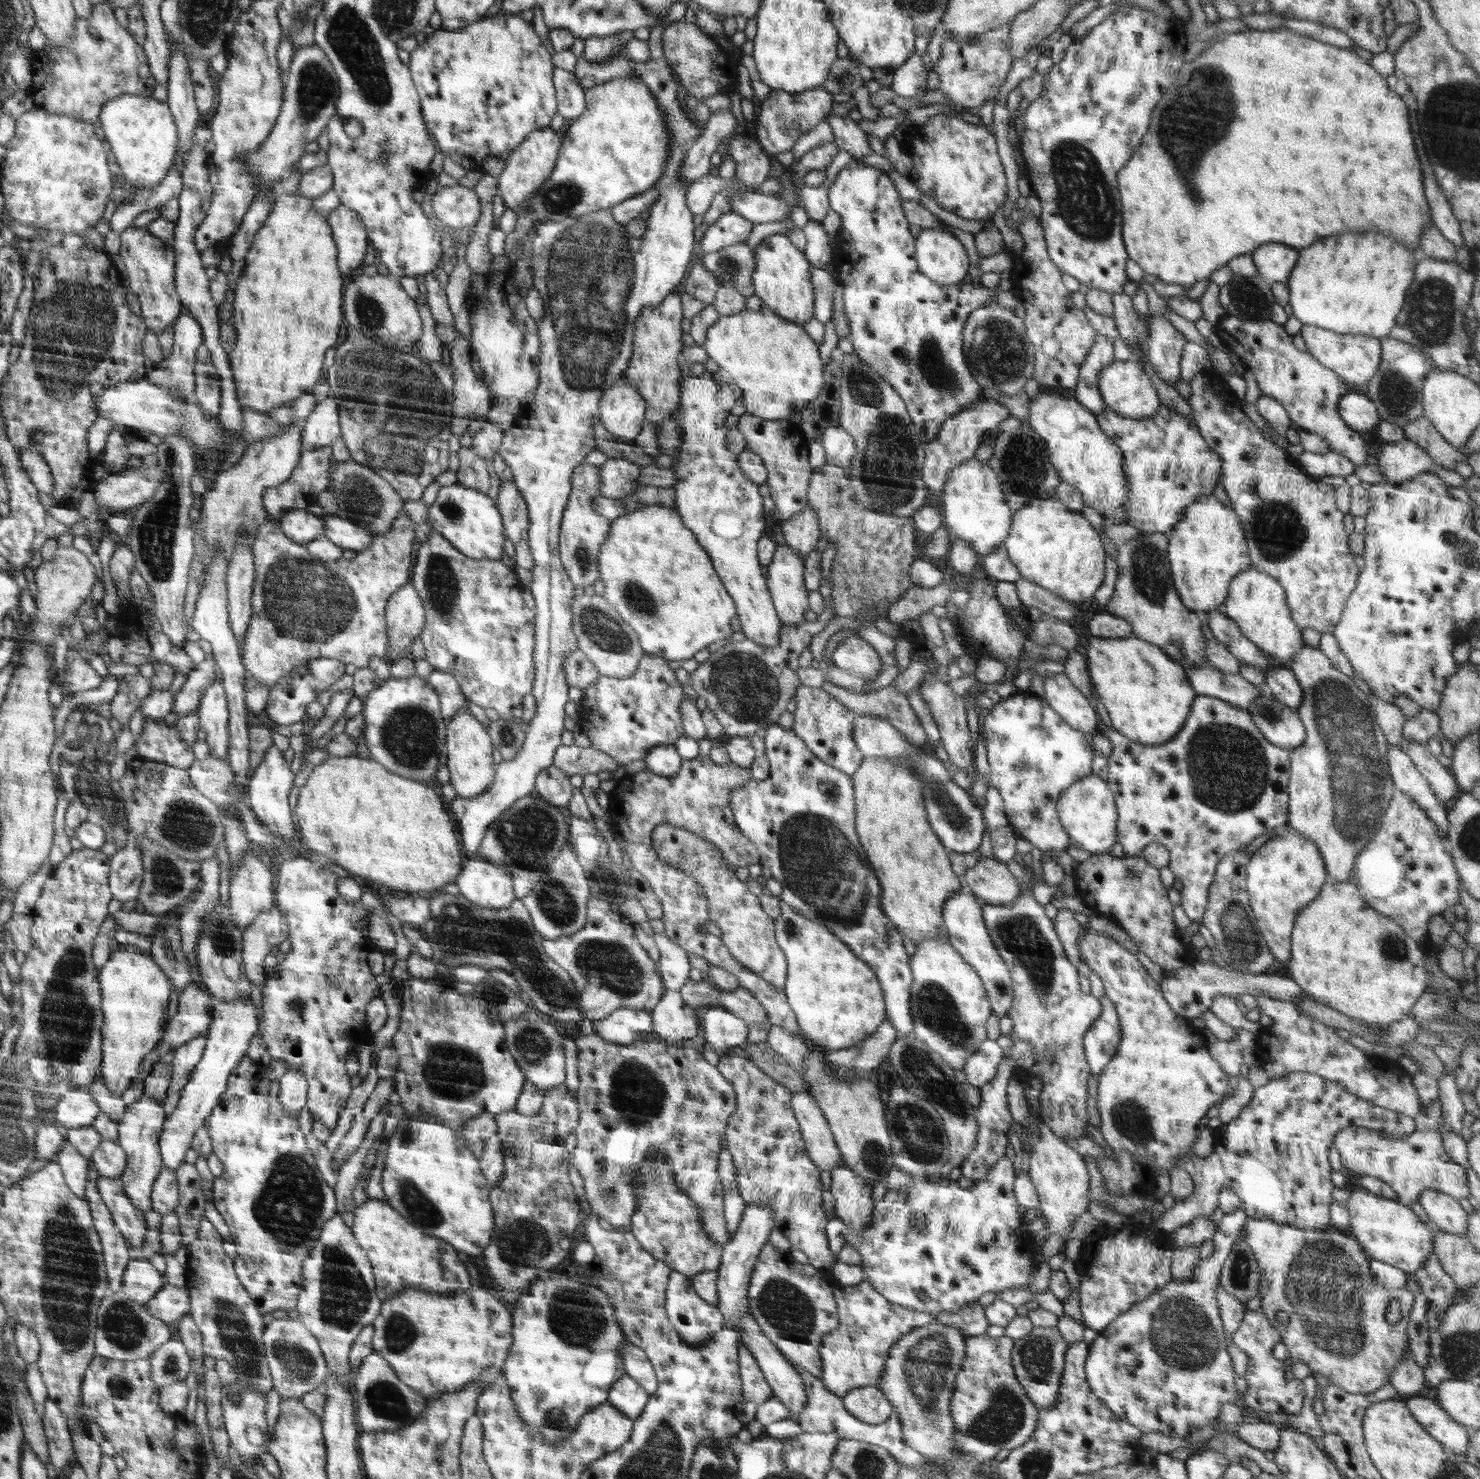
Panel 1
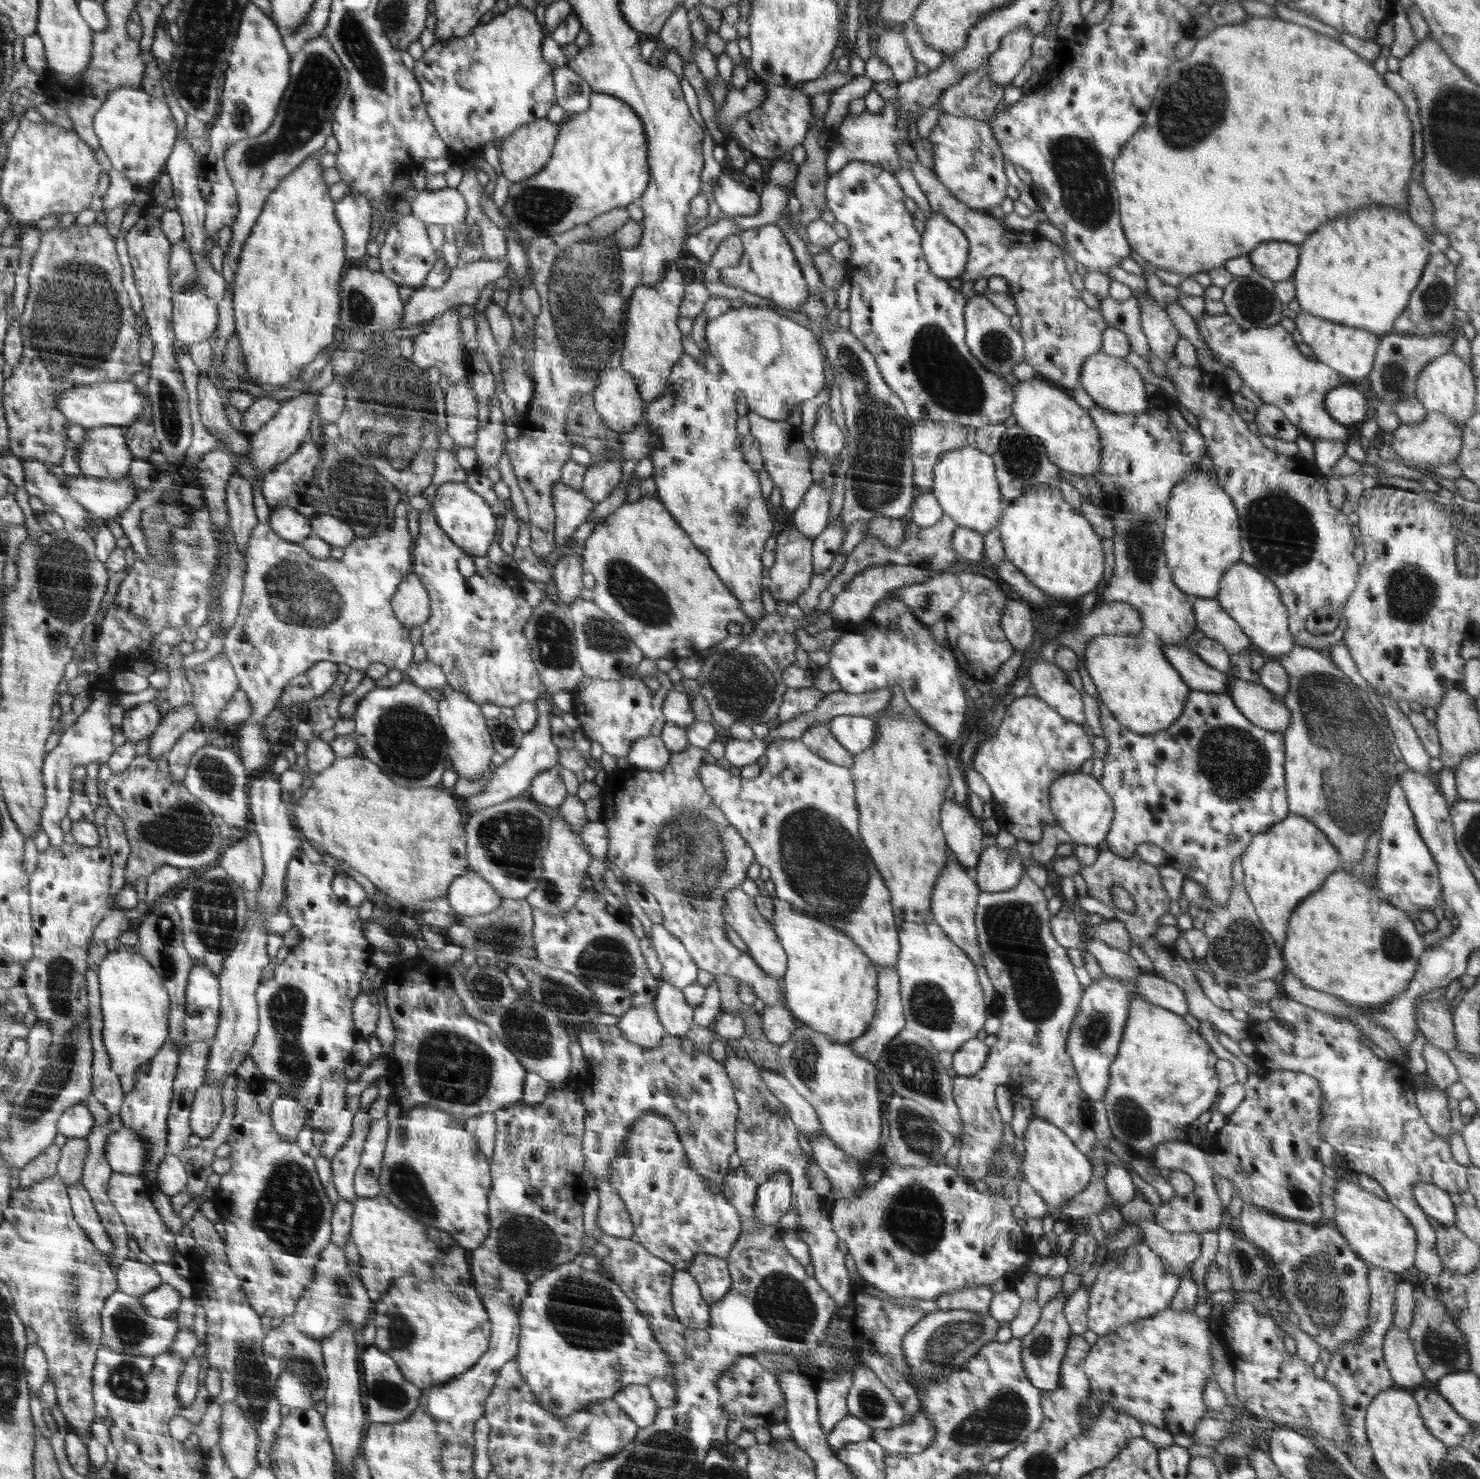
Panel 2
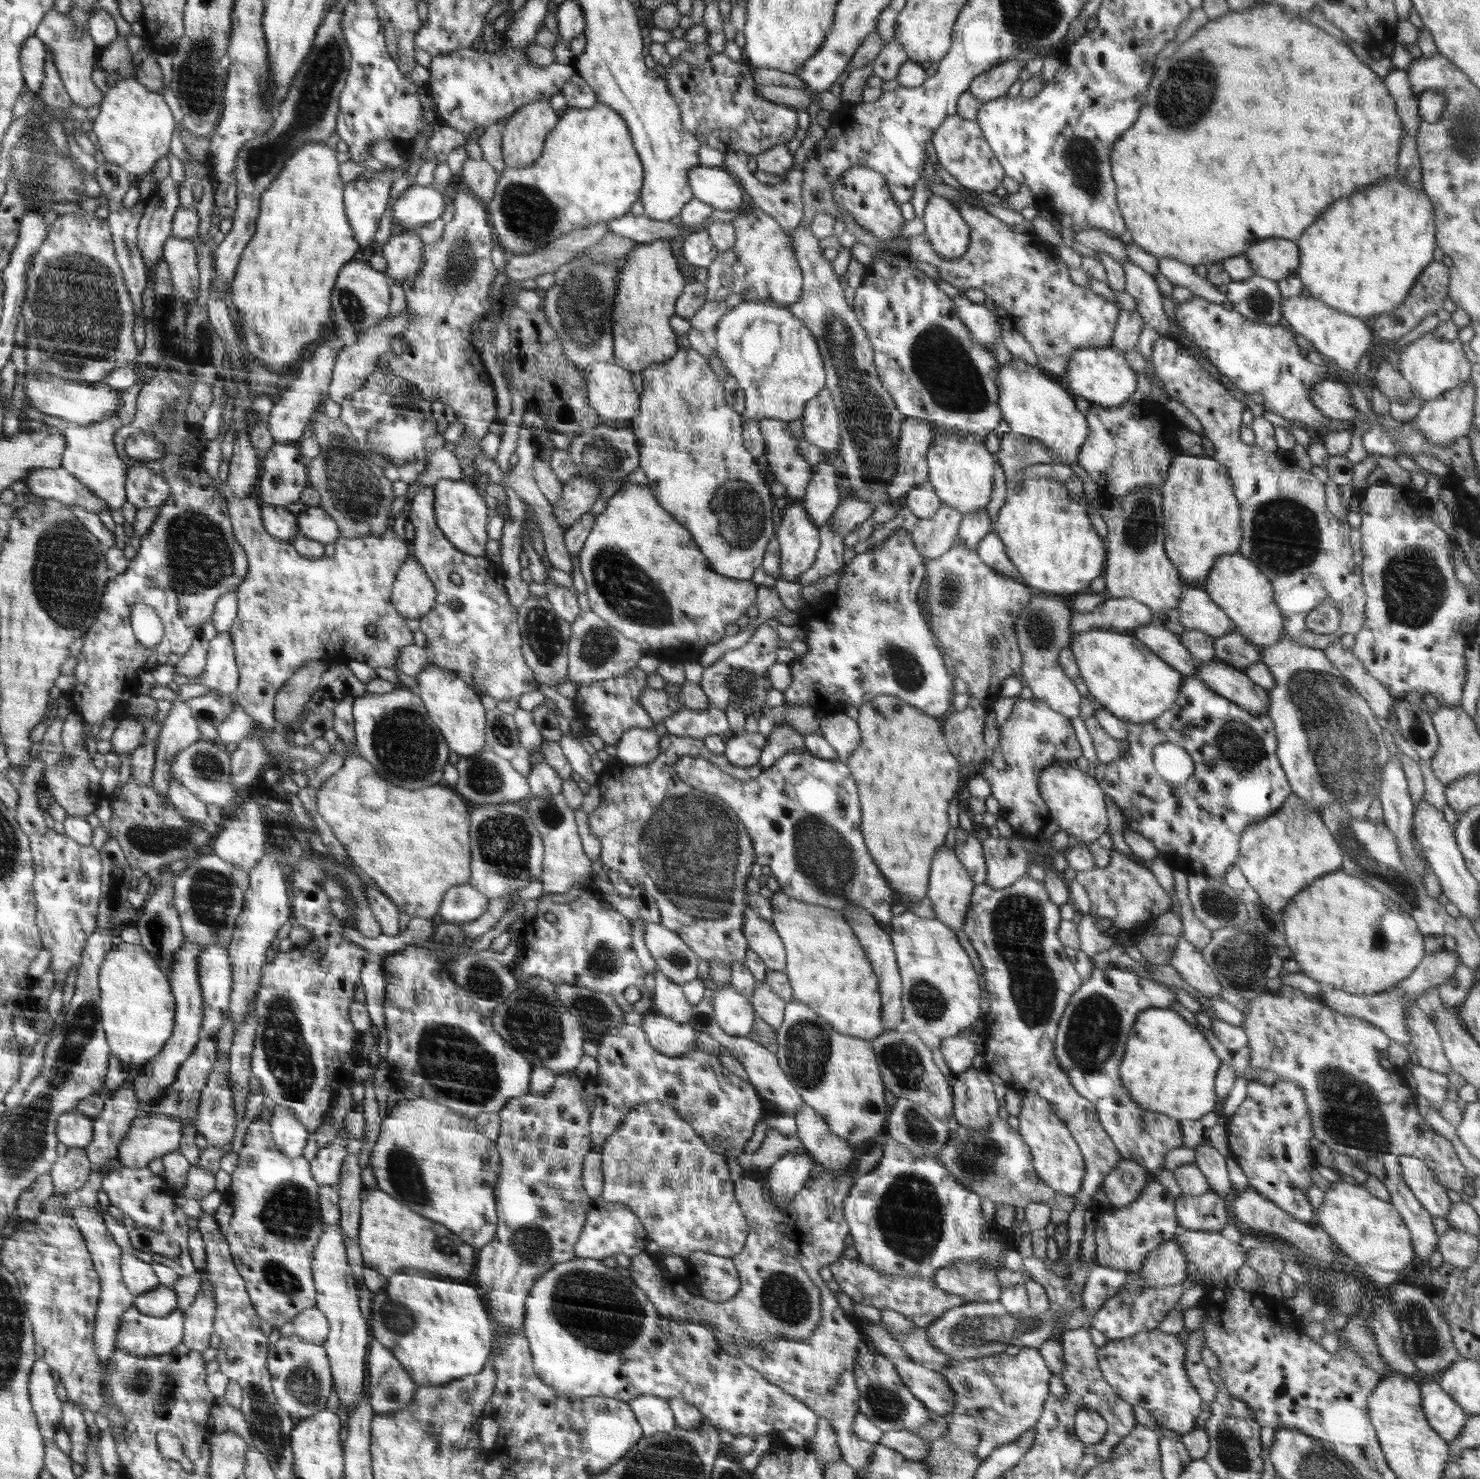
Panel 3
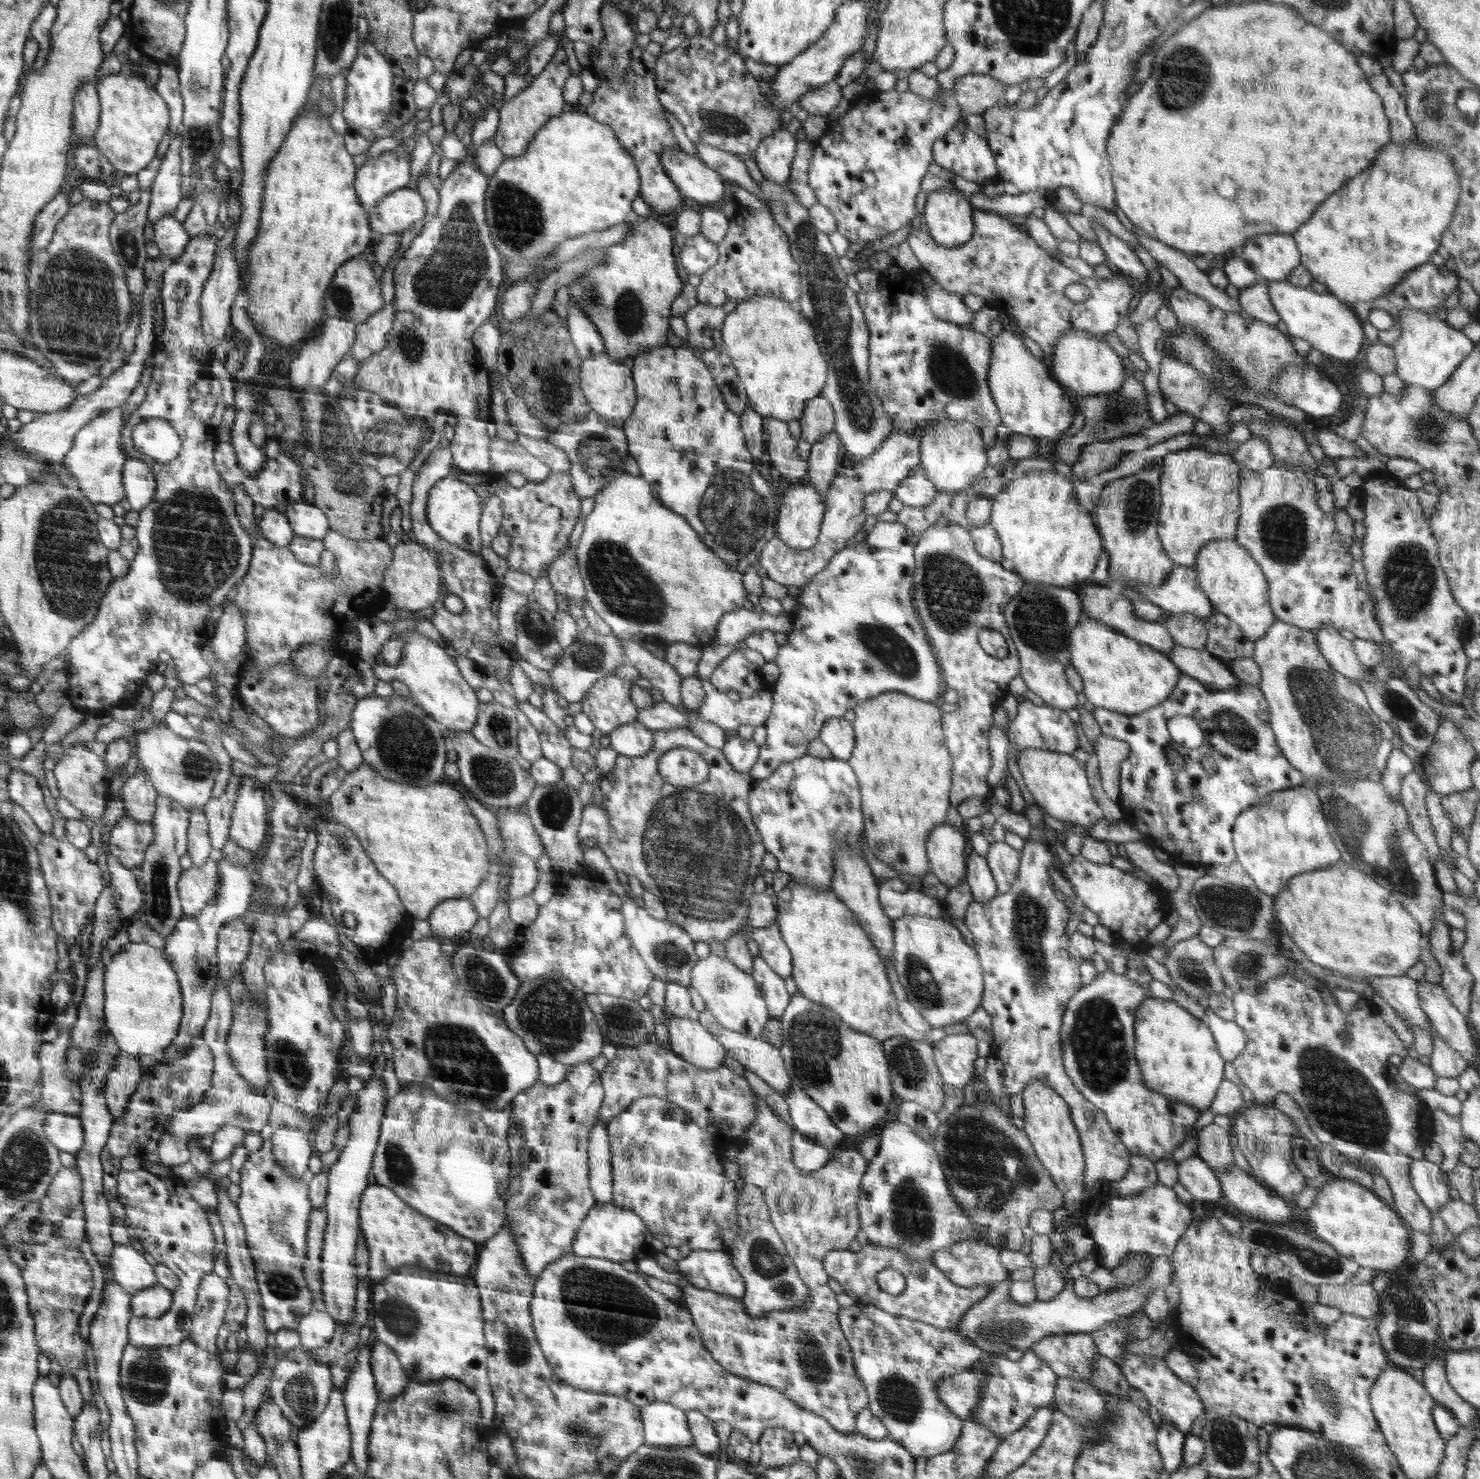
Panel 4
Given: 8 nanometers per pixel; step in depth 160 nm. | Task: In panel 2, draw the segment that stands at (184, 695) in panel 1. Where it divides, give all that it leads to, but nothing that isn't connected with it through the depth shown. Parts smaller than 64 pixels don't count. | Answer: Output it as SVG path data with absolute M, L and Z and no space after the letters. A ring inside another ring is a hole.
M188 703L170 709L161 718L160 724L150 736L150 749L147 755L153 759L170 752L174 743L189 730L198 726L197 714L193 705Z

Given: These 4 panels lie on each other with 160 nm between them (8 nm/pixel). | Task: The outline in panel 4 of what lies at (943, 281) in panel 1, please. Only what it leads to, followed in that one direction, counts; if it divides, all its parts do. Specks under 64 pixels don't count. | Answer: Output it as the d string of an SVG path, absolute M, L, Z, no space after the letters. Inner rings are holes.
M941 189L927 194L924 222L929 236L940 246L955 248L972 238L973 206L960 191Z

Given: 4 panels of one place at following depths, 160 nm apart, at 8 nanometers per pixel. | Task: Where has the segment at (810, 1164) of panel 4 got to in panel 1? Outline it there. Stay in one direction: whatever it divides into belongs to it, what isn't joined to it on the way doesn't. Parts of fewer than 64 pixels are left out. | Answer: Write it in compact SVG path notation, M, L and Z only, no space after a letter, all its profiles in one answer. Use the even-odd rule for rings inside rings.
M749 1204L743 1212L739 1227L732 1238L724 1245L722 1264L716 1270L718 1278L717 1306L722 1312L726 1324L736 1327L741 1336L741 1342L751 1351L752 1356L760 1365L768 1386L772 1392L788 1407L792 1420L797 1418L802 1409L805 1409L806 1391L801 1376L795 1371L789 1360L781 1353L779 1348L761 1331L760 1325L752 1316L749 1309L747 1290L750 1284L751 1274L758 1260L758 1255L768 1236L774 1230L774 1221L769 1206L765 1204Z

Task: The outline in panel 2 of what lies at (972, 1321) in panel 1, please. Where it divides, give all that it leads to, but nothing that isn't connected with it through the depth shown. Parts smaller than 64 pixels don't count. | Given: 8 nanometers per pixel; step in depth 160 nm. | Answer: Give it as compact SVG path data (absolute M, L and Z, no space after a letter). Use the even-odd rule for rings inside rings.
M975 1286L966 1290L947 1292L937 1298L937 1310L969 1310L978 1314L989 1312L992 1297L995 1294L990 1286Z

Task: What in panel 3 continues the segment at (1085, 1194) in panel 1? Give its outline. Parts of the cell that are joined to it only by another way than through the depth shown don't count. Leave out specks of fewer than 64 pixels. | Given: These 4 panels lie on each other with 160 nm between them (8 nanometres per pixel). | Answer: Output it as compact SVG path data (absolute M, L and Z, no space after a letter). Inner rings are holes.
M1027 1093L1022 1100L1022 1111L1017 1117L1019 1122L1018 1132L1029 1146L1032 1155L1032 1166L1034 1167L1037 1177L1045 1182L1052 1190L1064 1193L1066 1195L1074 1195L1081 1188L1085 1177L1085 1162L1079 1146L1076 1144L1068 1127L1054 1115L1054 1109L1048 1105L1048 1100L1037 1094Z

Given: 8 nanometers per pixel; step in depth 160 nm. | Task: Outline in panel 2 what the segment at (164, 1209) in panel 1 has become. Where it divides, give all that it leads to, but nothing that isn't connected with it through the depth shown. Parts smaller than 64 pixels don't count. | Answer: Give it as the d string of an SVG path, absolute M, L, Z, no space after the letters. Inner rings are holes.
M168 1152L159 1165L156 1188L166 1196L174 1197L180 1194L187 1186L187 1171L183 1162Z

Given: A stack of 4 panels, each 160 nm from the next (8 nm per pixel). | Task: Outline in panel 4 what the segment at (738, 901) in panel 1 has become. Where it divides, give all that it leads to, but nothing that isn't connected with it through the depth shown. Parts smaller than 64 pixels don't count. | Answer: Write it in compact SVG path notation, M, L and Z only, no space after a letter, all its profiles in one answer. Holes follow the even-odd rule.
M777 924L754 929L751 938L758 944L759 955L772 971L782 978L792 976L793 958Z

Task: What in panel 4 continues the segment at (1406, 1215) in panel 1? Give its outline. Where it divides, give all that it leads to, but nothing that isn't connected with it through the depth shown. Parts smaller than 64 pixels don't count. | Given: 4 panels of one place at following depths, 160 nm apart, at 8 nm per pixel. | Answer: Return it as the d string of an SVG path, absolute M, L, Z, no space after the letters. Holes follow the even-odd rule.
M1333 1177L1320 1186L1313 1206L1306 1208L1306 1215L1316 1238L1326 1241L1338 1254L1362 1267L1397 1270L1411 1250L1410 1229L1397 1211L1357 1181Z

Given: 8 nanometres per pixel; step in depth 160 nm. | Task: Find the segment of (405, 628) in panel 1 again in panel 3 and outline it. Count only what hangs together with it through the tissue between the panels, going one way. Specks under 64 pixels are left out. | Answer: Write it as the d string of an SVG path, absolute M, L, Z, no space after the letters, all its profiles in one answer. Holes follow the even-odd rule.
M408 554L408 566L400 570L400 582L396 582L396 590L391 592L395 609L405 619L419 619L434 608L434 596L437 596L434 583L420 567L419 560Z

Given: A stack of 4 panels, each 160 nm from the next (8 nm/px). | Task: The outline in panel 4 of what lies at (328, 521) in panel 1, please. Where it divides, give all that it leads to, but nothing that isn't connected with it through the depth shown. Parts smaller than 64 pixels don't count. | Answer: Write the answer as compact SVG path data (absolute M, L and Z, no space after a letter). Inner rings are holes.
M305 500L284 506L282 512L297 536L322 540L328 532L328 520L324 511L315 505L306 504Z

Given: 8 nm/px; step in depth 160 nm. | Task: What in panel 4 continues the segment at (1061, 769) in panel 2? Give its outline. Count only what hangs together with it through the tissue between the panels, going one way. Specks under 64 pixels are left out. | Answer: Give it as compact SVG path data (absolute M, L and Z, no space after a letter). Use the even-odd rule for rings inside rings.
M1025 699L1017 706L1015 720L1008 724L1007 739L1011 744L1009 750L1019 754L1027 748L1039 748L1060 754L1072 754L1079 748L1076 726L1077 724L1068 717L1067 711L1050 705L1036 706L1032 701Z

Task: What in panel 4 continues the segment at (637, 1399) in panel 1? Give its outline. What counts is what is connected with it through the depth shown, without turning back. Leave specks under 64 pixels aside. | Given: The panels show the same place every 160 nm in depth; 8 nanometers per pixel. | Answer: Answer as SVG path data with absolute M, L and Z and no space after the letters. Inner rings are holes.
M651 1402L642 1411L648 1446L692 1446L693 1436L688 1428L684 1410L667 1402Z

